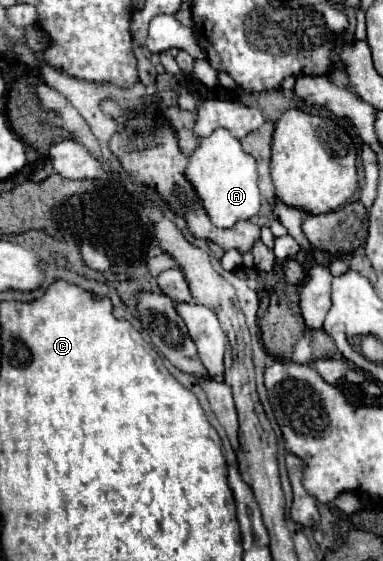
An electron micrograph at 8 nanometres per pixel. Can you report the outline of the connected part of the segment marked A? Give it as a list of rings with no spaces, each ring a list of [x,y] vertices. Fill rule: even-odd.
[[[219,128],[201,140],[201,146],[189,158],[187,178],[195,186],[211,222],[217,228],[231,228],[239,220],[249,220],[261,208],[255,158],[247,154],[241,148],[241,142],[225,128]]]

